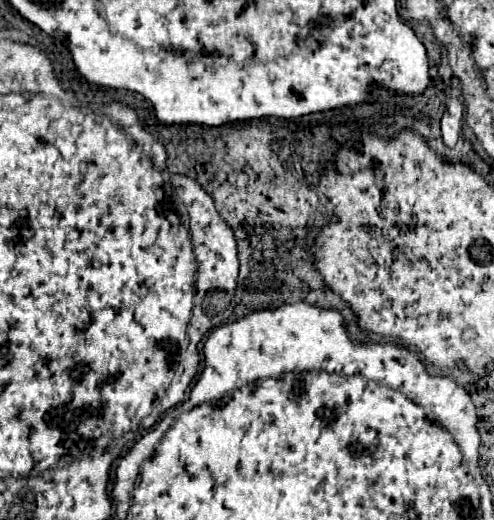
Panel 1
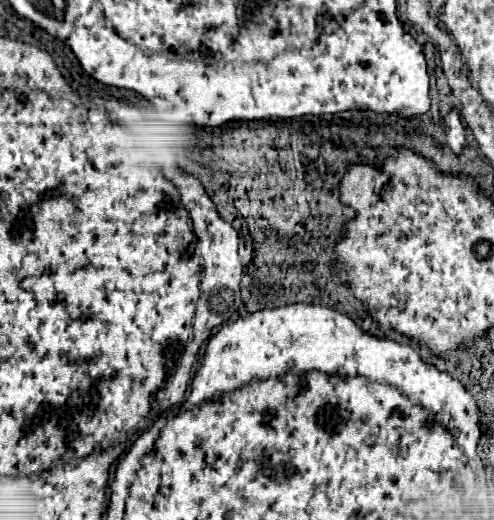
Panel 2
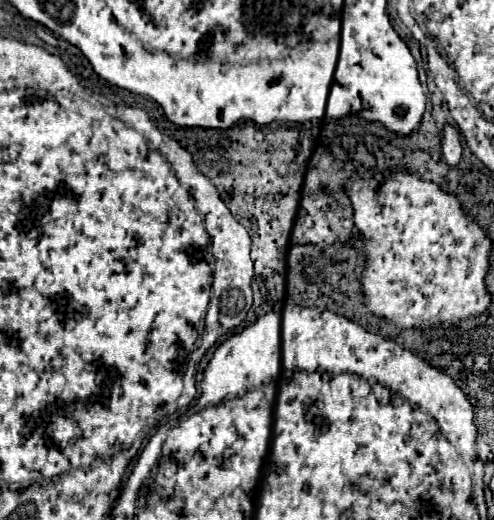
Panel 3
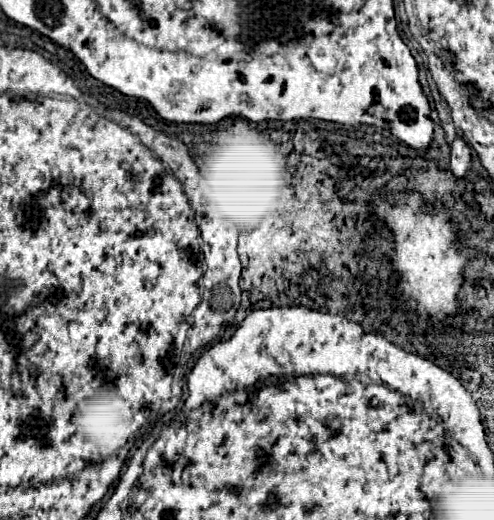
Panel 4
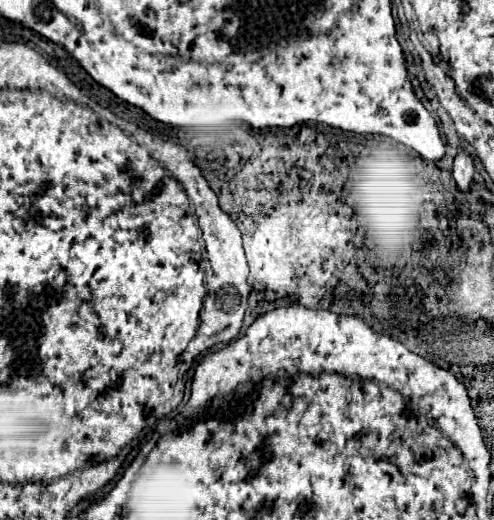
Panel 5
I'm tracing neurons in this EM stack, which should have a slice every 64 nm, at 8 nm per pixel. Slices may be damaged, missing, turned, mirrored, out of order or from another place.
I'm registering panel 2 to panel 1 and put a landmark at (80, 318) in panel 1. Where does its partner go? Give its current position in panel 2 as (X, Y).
(79, 316)

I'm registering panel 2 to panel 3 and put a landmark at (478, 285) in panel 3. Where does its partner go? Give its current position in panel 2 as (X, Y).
(488, 287)

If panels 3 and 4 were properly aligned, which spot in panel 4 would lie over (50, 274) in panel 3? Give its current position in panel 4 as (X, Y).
(46, 270)

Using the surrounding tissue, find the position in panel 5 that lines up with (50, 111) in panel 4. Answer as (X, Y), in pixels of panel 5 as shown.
(46, 108)

